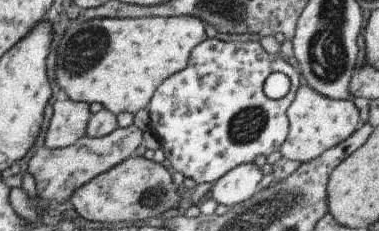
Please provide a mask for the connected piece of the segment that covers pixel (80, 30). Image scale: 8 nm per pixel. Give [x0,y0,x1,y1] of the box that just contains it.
[56,16,207,116]

